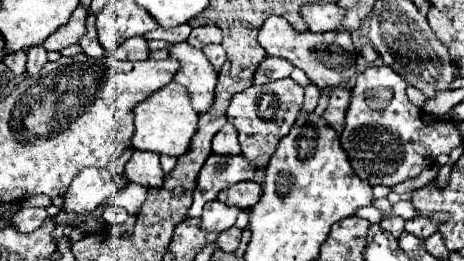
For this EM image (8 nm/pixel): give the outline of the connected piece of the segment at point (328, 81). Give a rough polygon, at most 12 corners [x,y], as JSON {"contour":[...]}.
{"contour":[[268,17],[258,43],[320,89],[356,71],[348,31],[296,31]]}

